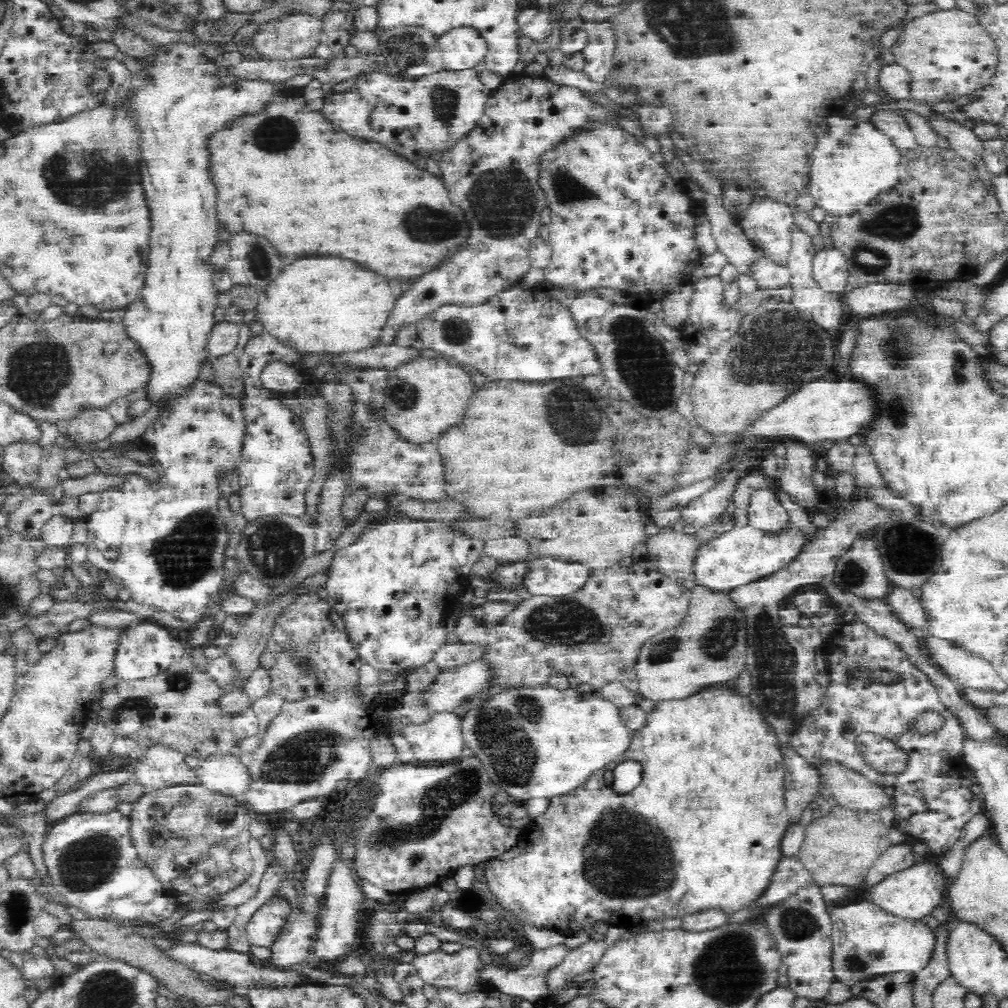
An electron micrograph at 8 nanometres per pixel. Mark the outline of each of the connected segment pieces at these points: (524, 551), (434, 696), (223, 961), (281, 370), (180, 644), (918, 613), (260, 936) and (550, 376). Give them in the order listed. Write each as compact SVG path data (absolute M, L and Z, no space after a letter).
M520 536L486 541L485 554L496 558L502 565L526 562L532 557L528 541Z
M479 662L458 666L454 672L439 672L433 684L426 688L419 700L423 710L430 714L456 710L468 695L478 691L487 682L487 667Z
M179 942L172 944L168 950L161 950L164 955L170 957L173 961L179 962L184 966L197 970L199 973L204 972L213 979L223 980L235 986L246 986L257 982L257 984L267 984L268 986L294 986L294 984L307 982L309 979L298 972L292 970L278 970L272 966L262 966L257 968L249 960L249 955L245 952L238 952L232 949L212 950L192 942Z
M276 360L262 369L260 384L276 393L294 391L305 383L304 374L294 365Z
M138 623L134 628L125 629L122 633L120 648L118 648L114 664L115 675L124 680L154 677L166 672L174 662L184 661L187 651L184 638L170 638L167 630L156 624Z
M894 587L892 591L886 594L883 601L890 605L893 614L896 614L902 622L923 632L924 613L911 590Z
M278 894L272 896L250 917L246 924L246 937L251 946L270 947L291 911L286 899Z
M518 284L492 295L487 302L478 304L444 303L443 306L428 312L415 321L417 335L413 348L420 351L432 348L434 352L455 360L456 364L468 365L478 369L494 381L544 382L558 381L577 376L588 376L601 372L601 361L594 350L578 330L574 314L570 311L570 302L556 302L548 295L548 288L535 286L524 289Z

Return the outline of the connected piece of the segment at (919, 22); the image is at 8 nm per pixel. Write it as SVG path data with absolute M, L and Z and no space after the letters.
M956 6L952 9L939 8L935 12L928 12L923 16L905 21L890 51L895 56L895 63L910 71L911 96L928 105L940 101L960 101L969 98L976 90L982 88L983 80L990 78L998 62L995 40L983 26L976 23L974 15Z

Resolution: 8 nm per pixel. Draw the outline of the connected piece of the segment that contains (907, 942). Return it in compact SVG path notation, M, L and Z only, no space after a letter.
M870 900L850 903L830 910L833 922L833 973L835 980L849 987L860 980L880 974L908 973L915 975L932 961L937 948L937 934L922 919L894 916Z

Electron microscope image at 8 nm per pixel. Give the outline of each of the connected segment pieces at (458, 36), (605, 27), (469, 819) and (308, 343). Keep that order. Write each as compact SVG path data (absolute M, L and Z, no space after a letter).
M462 27L449 30L437 38L444 69L458 72L480 68L486 54L486 41L474 29Z
M583 22L581 28L588 34L586 46L581 51L584 55L582 72L588 80L604 84L613 69L613 54L615 51L614 37L610 33L610 22Z
M474 753L442 763L398 762L381 769L380 773L382 798L376 800L375 809L361 826L355 868L359 878L370 881L391 895L409 895L438 882L442 884L452 879L460 866L474 866L496 858L518 842L520 834L516 832L520 831L502 825L499 816L494 814L494 795L498 787L494 786L486 772L485 763Z
M296 258L260 290L255 310L264 330L299 352L352 352L379 342L396 297L384 276L346 258Z

